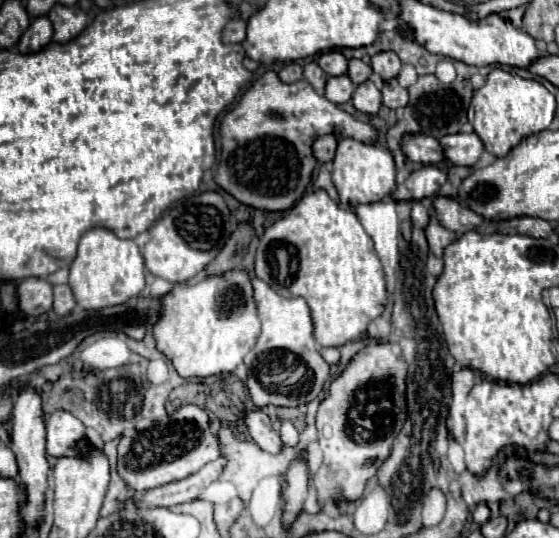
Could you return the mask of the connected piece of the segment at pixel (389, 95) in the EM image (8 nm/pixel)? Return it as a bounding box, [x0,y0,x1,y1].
[382,78,408,110]

